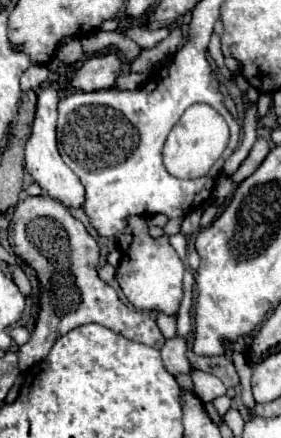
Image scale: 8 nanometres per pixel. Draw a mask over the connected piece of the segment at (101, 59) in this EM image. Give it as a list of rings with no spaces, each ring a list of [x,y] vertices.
[[[114,52],[106,56],[92,56],[82,62],[72,78],[72,86],[82,92],[94,92],[102,88],[110,88],[120,72],[120,60]]]

